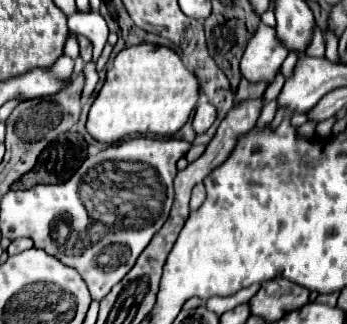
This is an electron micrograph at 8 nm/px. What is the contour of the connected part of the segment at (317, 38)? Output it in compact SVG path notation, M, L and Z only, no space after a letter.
M313 26L313 40L309 42L309 50L305 50L307 56L323 56L325 54L325 40L319 26Z

